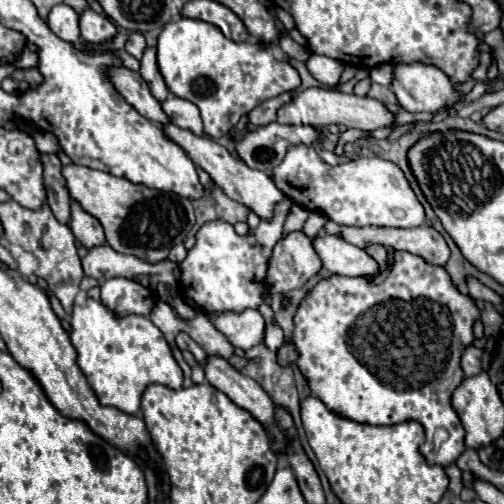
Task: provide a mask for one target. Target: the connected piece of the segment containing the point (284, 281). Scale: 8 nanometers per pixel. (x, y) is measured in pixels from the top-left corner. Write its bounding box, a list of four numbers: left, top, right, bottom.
[268,233,322,293]

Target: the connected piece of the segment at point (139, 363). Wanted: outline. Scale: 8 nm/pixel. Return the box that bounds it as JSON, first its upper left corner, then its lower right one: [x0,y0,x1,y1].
[70,299,182,415]

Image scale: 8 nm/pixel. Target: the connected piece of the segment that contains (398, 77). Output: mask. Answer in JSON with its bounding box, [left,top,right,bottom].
[390,65,460,113]

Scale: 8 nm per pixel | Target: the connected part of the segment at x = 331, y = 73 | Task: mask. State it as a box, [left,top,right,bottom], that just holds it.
[306,53,344,87]

